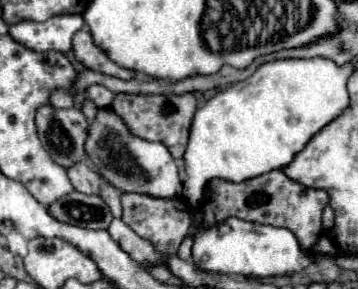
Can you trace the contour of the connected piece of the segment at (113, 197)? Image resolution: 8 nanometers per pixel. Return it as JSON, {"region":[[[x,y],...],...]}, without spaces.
{"region":[[[106,182],[106,186],[102,188],[102,194],[100,194],[100,198],[108,204],[108,208],[110,208],[110,212],[116,216],[116,218],[120,218],[120,214],[122,214],[122,206],[120,206],[120,190],[116,188],[116,186],[112,186],[110,182]]]}

